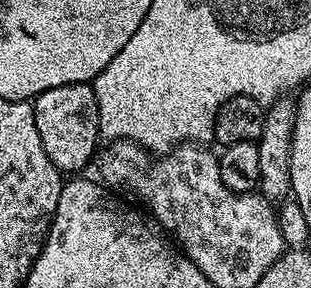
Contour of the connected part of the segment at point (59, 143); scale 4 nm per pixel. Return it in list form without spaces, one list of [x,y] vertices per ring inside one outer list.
[[[72,83],[64,87],[52,87],[33,98],[36,131],[40,131],[40,143],[48,151],[48,159],[63,175],[78,175],[86,164],[95,160],[100,149],[100,115],[93,84]]]

